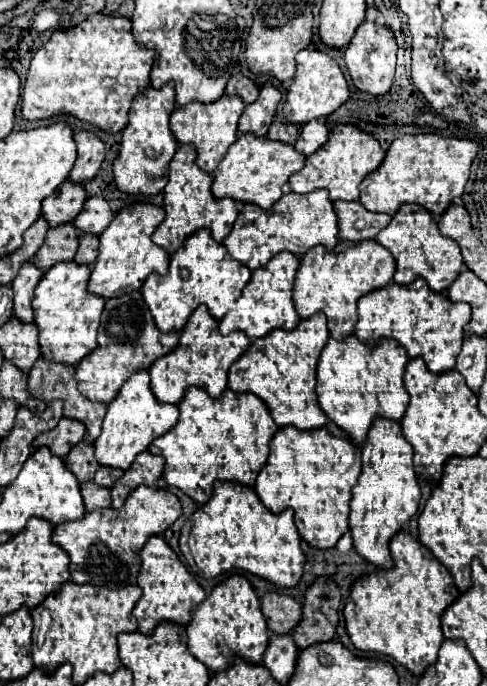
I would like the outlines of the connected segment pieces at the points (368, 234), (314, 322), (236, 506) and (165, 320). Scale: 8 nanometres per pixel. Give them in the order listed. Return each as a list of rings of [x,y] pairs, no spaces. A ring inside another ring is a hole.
[[[336,200],[334,210],[338,214],[342,240],[368,240],[388,226],[390,216],[366,210],[360,202]]]
[[[322,312],[300,320],[294,330],[272,330],[268,336],[254,340],[250,348],[230,366],[228,388],[234,392],[252,392],[262,398],[278,426],[296,426],[300,430],[322,428],[328,422],[328,416],[316,400],[318,396],[314,386],[316,362],[328,336],[330,332]]]
[[[218,480],[218,484],[214,484],[214,496],[184,522],[180,550],[190,570],[204,578],[214,578],[230,570],[246,570],[276,586],[296,586],[304,568],[304,552],[292,510],[286,508],[274,514],[258,500],[254,488],[234,482]]]
[[[210,230],[194,232],[186,238],[182,248],[170,256],[170,270],[166,276],[152,272],[142,286],[142,296],[152,312],[156,326],[162,332],[182,330],[190,314],[200,306],[208,306],[210,314],[220,320],[230,306],[240,298],[242,288],[250,280],[250,268],[238,264],[232,256],[228,256],[226,246],[212,240]]]

